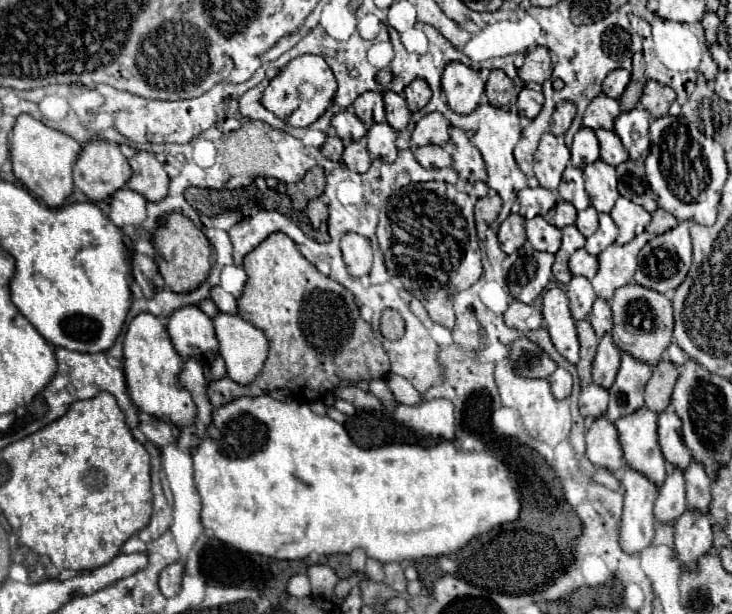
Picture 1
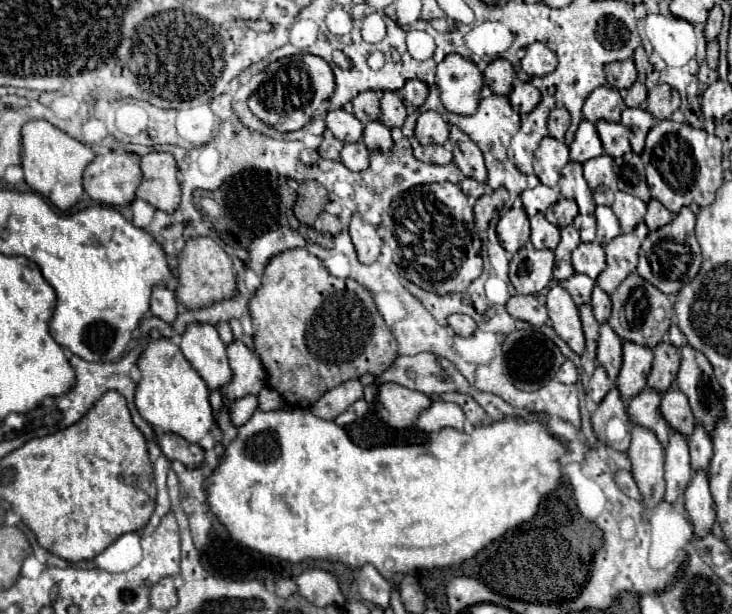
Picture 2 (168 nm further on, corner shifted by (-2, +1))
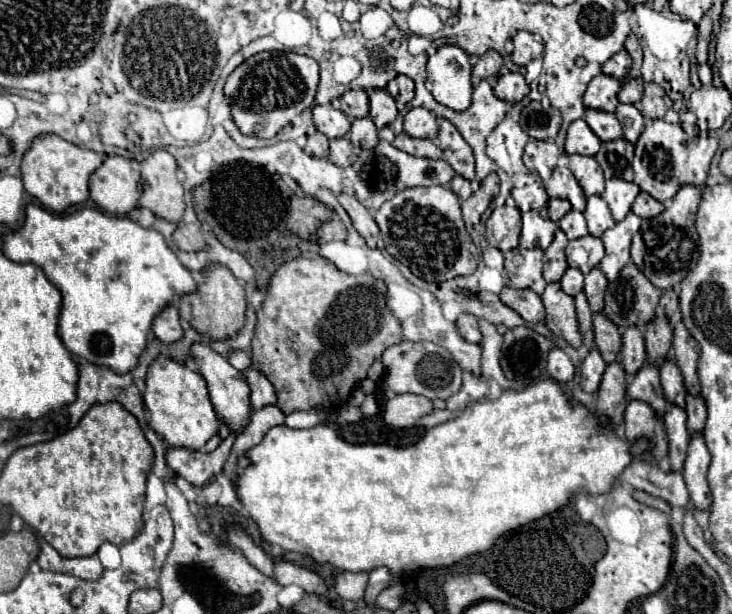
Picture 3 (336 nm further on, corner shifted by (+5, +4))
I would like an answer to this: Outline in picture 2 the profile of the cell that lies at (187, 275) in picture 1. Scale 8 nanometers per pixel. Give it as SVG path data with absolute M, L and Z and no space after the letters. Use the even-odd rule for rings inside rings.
M206 235L186 239L182 255L178 257L176 279L178 279L176 299L186 309L206 307L210 303L216 303L216 301L222 301L224 297L234 295L236 291L236 275L232 269L232 259L212 237L206 237Z

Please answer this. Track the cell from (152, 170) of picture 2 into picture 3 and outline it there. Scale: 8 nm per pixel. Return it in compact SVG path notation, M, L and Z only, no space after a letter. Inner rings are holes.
M167 150L153 152L141 162L143 194L141 208L149 208L155 216L167 222L179 222L185 212L183 186L177 180L177 162Z

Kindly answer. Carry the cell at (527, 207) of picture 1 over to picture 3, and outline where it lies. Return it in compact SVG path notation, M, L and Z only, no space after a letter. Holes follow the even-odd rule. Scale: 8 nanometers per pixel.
M533 182L533 184L527 184L527 186L521 186L521 188L513 188L511 190L511 196L517 204L517 208L521 212L529 212L533 208L543 208L549 200L547 192L545 192L545 186L543 182Z

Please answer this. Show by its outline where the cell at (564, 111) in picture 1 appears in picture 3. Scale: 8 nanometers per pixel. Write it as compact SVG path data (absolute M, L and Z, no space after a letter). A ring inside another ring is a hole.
M547 98L541 102L529 102L521 112L521 128L535 140L551 140L561 128L561 112L549 104Z

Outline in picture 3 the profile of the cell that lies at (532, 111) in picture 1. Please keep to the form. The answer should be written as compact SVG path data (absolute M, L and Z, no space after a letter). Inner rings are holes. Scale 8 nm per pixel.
M503 70L499 76L497 76L497 84L493 88L495 96L501 98L501 100L507 100L507 102L519 102L521 98L525 98L529 94L529 86L523 78L523 74L519 72L509 72L509 70Z

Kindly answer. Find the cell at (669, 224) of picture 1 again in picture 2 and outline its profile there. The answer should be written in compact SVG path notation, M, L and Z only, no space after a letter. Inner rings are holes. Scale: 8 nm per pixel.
M652 199L652 201L648 203L648 213L646 213L644 221L646 221L648 229L652 231L652 229L660 229L660 225L668 225L668 221L672 221L672 217L674 217L674 215L672 215L660 201Z

